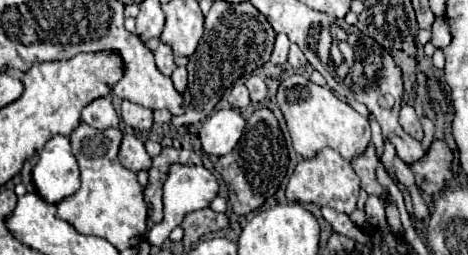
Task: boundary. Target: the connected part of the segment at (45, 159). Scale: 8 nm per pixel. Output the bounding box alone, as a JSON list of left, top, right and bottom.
[32,135,80,203]

